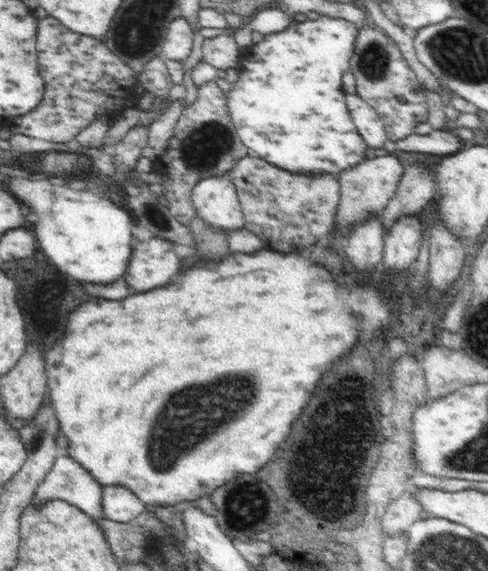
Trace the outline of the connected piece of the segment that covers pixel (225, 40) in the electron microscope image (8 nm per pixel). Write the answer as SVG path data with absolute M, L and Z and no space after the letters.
M233 31L213 38L207 36L201 46L203 61L213 65L216 69L227 71L238 68L241 48L235 43Z

